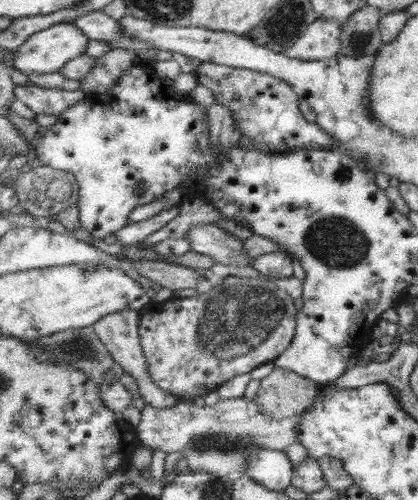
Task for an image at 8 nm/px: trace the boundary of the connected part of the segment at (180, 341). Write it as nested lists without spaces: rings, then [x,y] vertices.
[[[234,275],[226,276],[221,285],[206,293],[165,302],[149,301],[139,312],[142,313],[139,334],[152,379],[165,391],[186,400],[208,395],[233,377],[250,373],[262,363],[274,362],[295,339],[299,315],[294,299],[276,283],[264,277]]]

